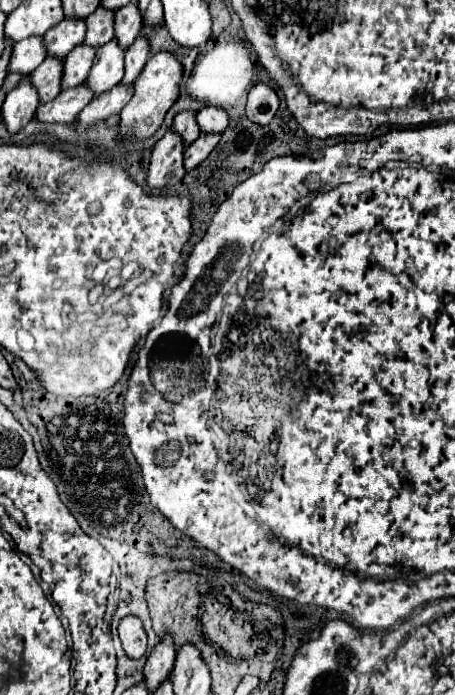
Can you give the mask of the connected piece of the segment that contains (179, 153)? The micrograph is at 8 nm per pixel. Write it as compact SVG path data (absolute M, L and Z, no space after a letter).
M166 131L162 139L152 147L150 171L148 171L148 189L158 191L170 185L176 185L184 177L184 141L176 131Z

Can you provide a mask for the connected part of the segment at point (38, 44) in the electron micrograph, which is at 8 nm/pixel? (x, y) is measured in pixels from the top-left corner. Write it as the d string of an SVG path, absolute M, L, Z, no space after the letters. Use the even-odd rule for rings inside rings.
M26 37L24 41L14 43L14 51L10 57L8 69L12 73L30 75L42 61L46 59L46 45L44 37Z

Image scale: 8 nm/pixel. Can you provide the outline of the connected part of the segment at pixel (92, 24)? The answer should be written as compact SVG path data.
M102 5L86 17L86 45L92 45L92 47L100 47L100 45L106 45L108 41L112 41L114 37L114 11L110 9L104 9Z

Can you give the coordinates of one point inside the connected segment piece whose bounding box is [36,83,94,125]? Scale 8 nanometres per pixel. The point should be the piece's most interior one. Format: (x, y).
(64, 109)

